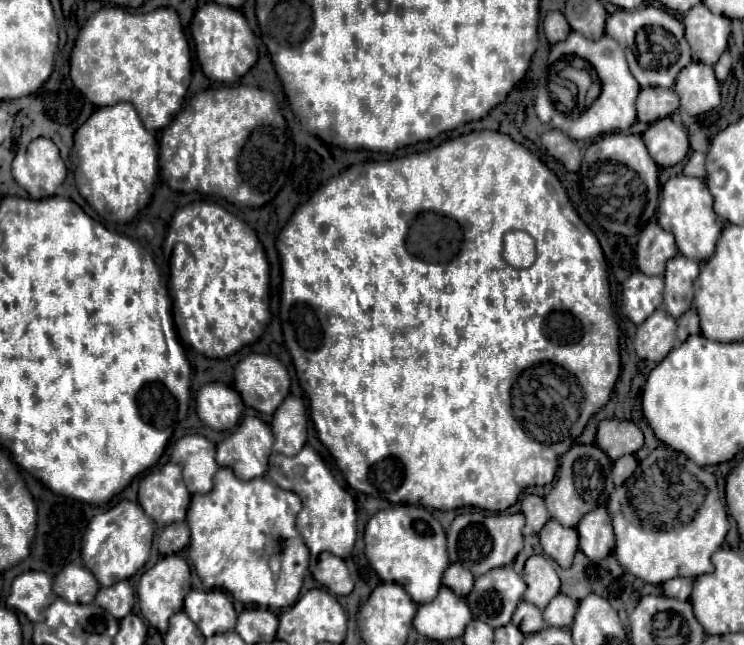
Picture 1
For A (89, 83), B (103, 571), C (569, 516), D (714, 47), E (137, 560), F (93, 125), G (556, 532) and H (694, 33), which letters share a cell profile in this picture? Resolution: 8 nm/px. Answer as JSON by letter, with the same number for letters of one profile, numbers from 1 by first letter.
{"A":1,"B":2,"C":3,"D":4,"E":2,"F":5,"G":6,"H":4}

